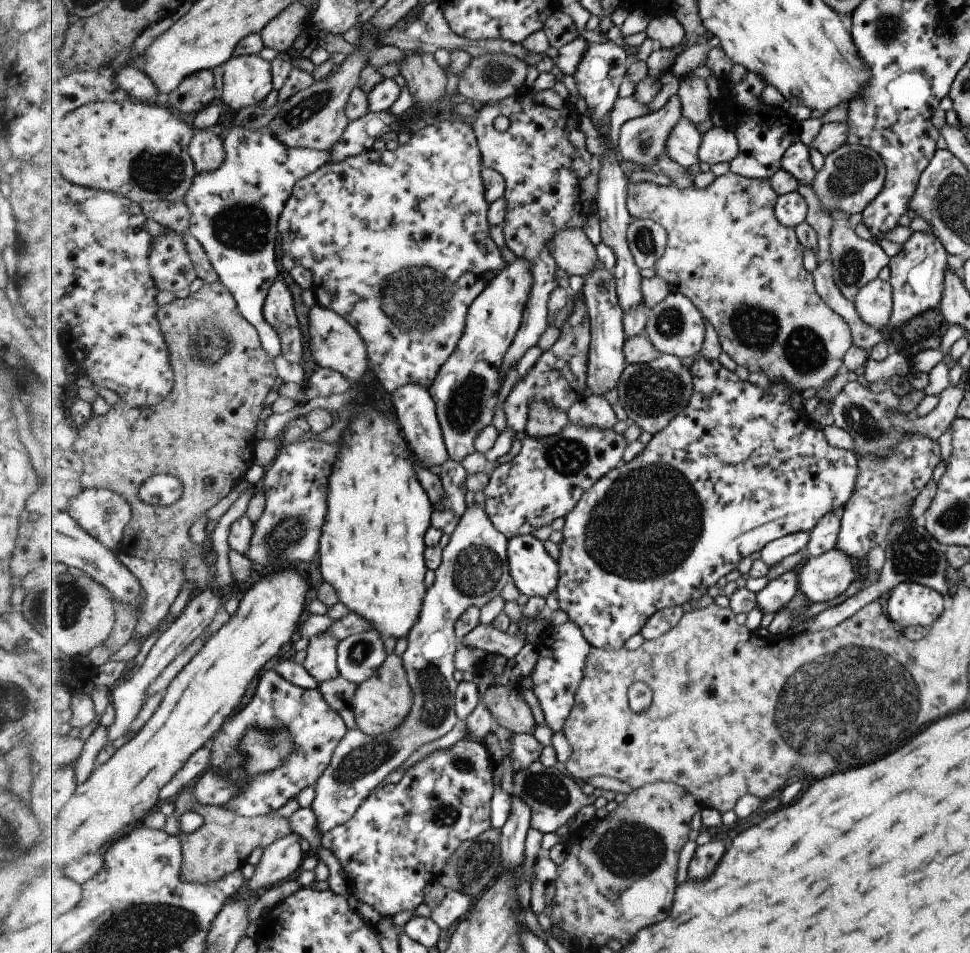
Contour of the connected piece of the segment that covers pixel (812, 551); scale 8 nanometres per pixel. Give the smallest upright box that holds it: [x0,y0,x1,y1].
[806,511,840,557]

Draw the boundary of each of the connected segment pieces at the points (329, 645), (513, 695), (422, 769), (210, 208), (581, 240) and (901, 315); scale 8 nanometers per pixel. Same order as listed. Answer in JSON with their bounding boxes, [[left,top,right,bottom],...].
[[302,632,341,683],[479,685,537,734],[323,739,494,917],[185,126,332,358],[549,228,603,276],[888,231,948,328]]

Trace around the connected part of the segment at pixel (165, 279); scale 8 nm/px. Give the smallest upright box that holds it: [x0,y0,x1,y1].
[151,230,198,293]

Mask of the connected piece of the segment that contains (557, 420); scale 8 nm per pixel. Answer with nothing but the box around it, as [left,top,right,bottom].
[525,402,569,439]

